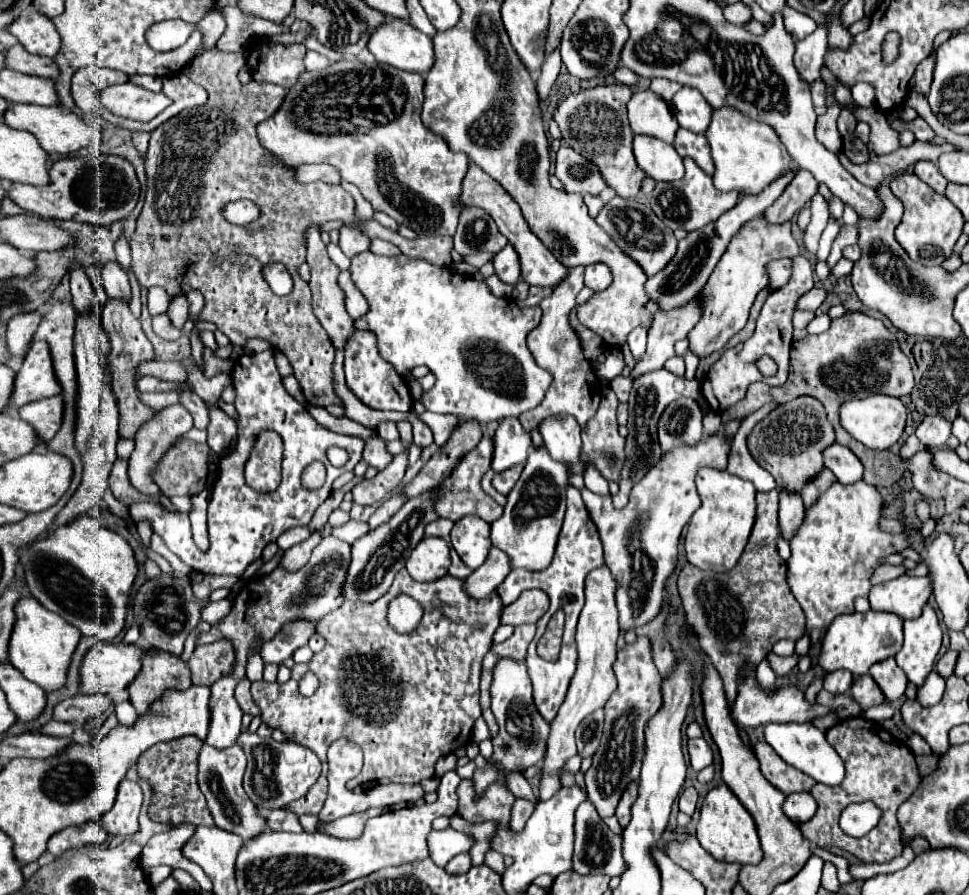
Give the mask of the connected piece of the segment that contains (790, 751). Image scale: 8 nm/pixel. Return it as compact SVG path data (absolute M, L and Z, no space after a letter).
M786 722L786 724L770 724L764 728L766 742L784 758L784 762L792 764L794 768L802 770L804 774L812 776L816 782L826 786L838 786L844 780L844 764L838 758L836 750L826 742L822 730L812 726L810 722Z

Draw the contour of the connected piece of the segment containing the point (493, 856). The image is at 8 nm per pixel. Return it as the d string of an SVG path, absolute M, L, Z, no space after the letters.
M490 850L490 852L486 853L484 862L487 866L490 866L490 868L494 868L500 876L502 876L504 870L506 870L503 856L495 850Z

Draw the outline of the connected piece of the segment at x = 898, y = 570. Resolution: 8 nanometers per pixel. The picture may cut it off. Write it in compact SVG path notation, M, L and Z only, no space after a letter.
M884 564L880 566L874 576L872 576L872 584L880 584L880 582L888 582L888 580L894 580L898 576L904 576L906 574L906 568L900 564L900 566L892 566L892 564Z

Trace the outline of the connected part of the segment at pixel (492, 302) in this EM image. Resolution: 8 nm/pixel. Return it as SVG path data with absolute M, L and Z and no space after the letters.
M362 252L350 266L354 284L366 296L370 310L356 320L356 326L376 334L378 352L390 362L402 378L416 366L428 366L436 374L438 384L438 414L454 414L462 420L478 420L480 424L520 416L536 408L550 382L552 374L540 368L526 346L526 336L540 324L540 308L518 308L514 300L496 298L486 284L474 278L454 274L450 268L434 266L422 258L384 258L372 252Z

